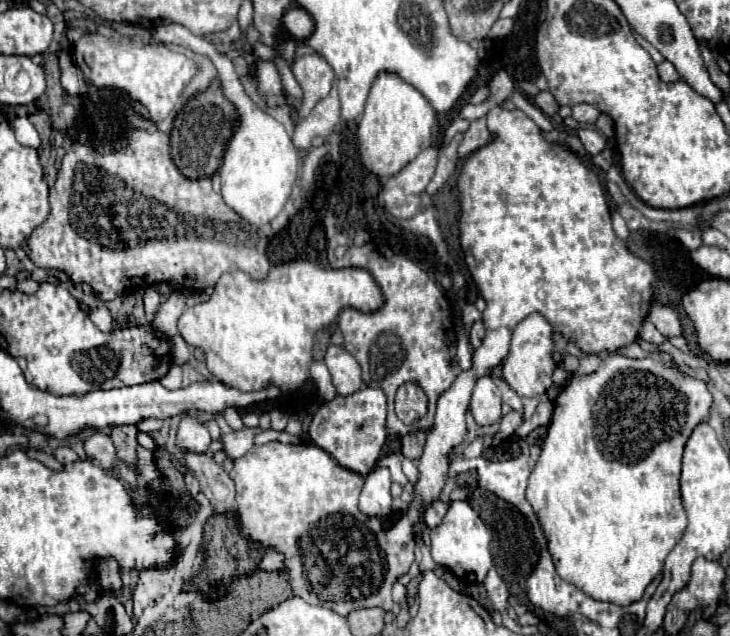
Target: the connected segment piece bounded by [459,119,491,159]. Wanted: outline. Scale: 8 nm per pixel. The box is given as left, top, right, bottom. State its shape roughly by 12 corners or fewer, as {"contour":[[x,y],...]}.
{"contour":[[487,119],[471,121],[459,145],[459,157],[467,157],[489,143]]}

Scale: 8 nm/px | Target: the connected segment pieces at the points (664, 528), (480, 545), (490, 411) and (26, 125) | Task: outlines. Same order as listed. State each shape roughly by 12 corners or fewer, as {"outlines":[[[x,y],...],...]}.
{"outlines":[[[607,355],[527,501],[561,579],[629,605],[681,539],[705,383]],[[467,501],[431,529],[435,563],[477,583],[493,567],[491,531]],[[489,375],[477,379],[471,413],[477,425],[501,419],[501,393]],[[25,117],[15,119],[13,129],[21,145],[41,147],[37,129]]]}

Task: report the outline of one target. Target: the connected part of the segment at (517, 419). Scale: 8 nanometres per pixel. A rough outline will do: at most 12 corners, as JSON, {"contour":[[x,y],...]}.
{"contour":[[508,413],[501,419],[495,445],[507,439],[523,423],[520,414]]}

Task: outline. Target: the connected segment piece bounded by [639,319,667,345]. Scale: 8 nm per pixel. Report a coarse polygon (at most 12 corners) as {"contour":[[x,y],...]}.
{"contour":[[645,319],[639,337],[647,343],[665,343],[667,339]]}

